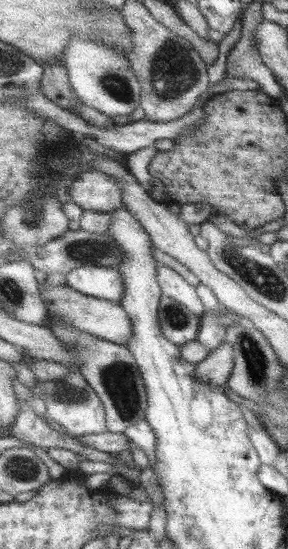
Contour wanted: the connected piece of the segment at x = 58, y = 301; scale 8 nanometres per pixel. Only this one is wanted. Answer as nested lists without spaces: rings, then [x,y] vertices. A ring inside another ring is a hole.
[[[69,283],[54,287],[45,285],[41,287],[41,293],[43,301],[48,305],[50,311],[59,313],[73,327],[83,329],[91,335],[97,335],[97,337],[113,341],[113,343],[119,345],[129,345],[129,340],[133,336],[133,321],[131,321],[127,309],[120,302],[91,297],[77,289],[73,289]]]

